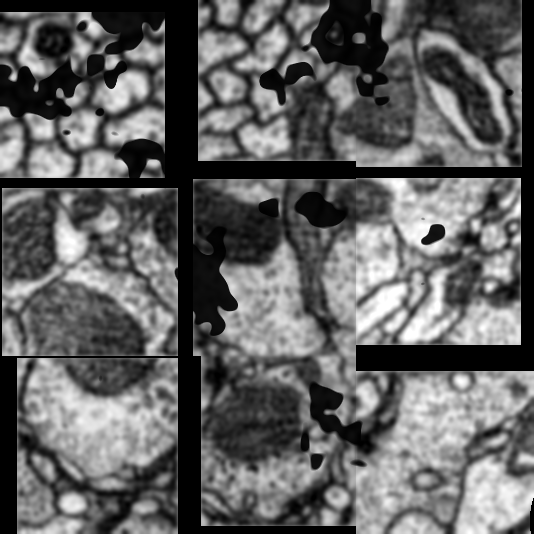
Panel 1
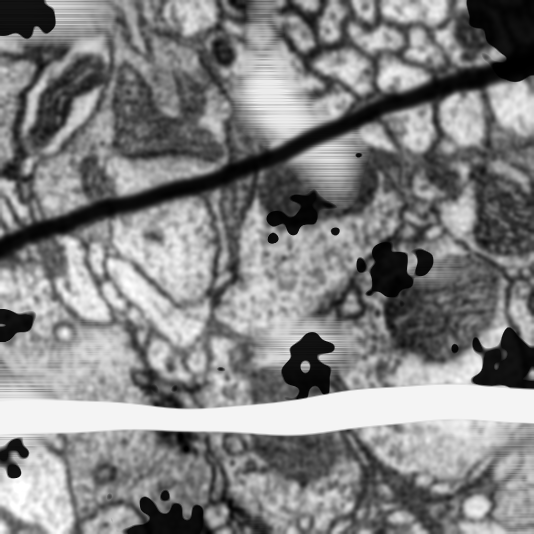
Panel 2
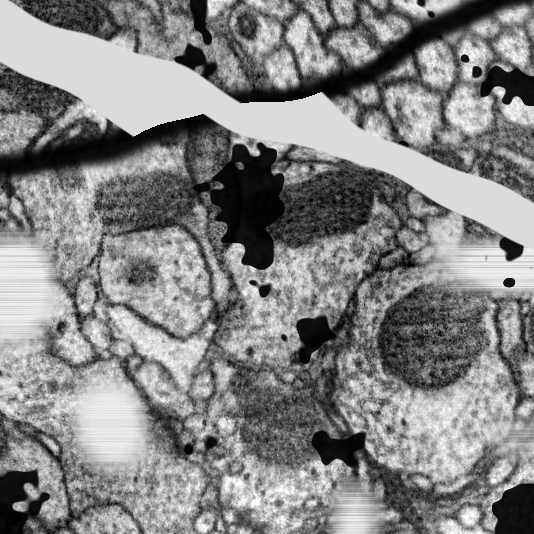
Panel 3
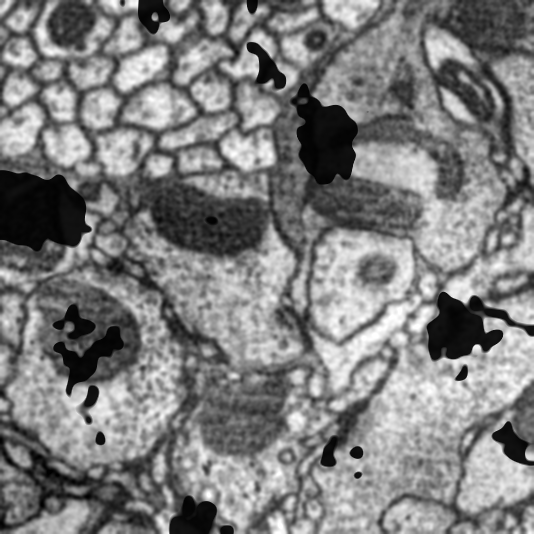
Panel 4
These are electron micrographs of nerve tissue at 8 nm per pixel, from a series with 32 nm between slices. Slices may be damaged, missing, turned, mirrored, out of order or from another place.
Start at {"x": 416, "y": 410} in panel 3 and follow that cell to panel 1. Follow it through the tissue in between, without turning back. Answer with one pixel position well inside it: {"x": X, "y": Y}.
{"x": 114, "y": 388}

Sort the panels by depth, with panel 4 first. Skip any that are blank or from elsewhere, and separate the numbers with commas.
4, 3, 2, 1

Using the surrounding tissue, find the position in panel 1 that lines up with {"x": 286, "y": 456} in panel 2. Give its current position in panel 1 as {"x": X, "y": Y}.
{"x": 266, "y": 437}

